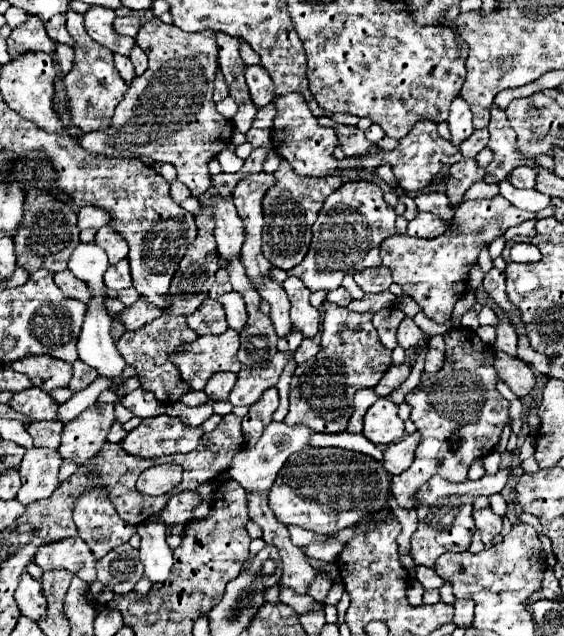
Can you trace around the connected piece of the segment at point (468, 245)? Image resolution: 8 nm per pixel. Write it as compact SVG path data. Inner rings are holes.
M495 196L491 200L465 200L457 208L455 218L461 226L457 234L445 232L433 240L395 234L393 238L387 238L381 244L382 265L391 270L393 282L399 284L403 292L409 294L423 308L427 318L439 324L451 318L455 302L465 294L469 268L477 260L479 250L491 240L503 236L507 228L517 226L529 218L535 218L535 214L515 208L503 196Z

